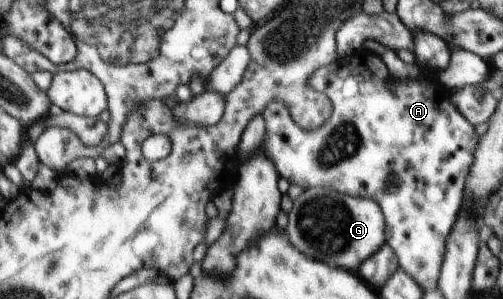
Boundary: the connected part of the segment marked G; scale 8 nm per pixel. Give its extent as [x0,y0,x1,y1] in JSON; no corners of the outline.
[284,188,386,273]

